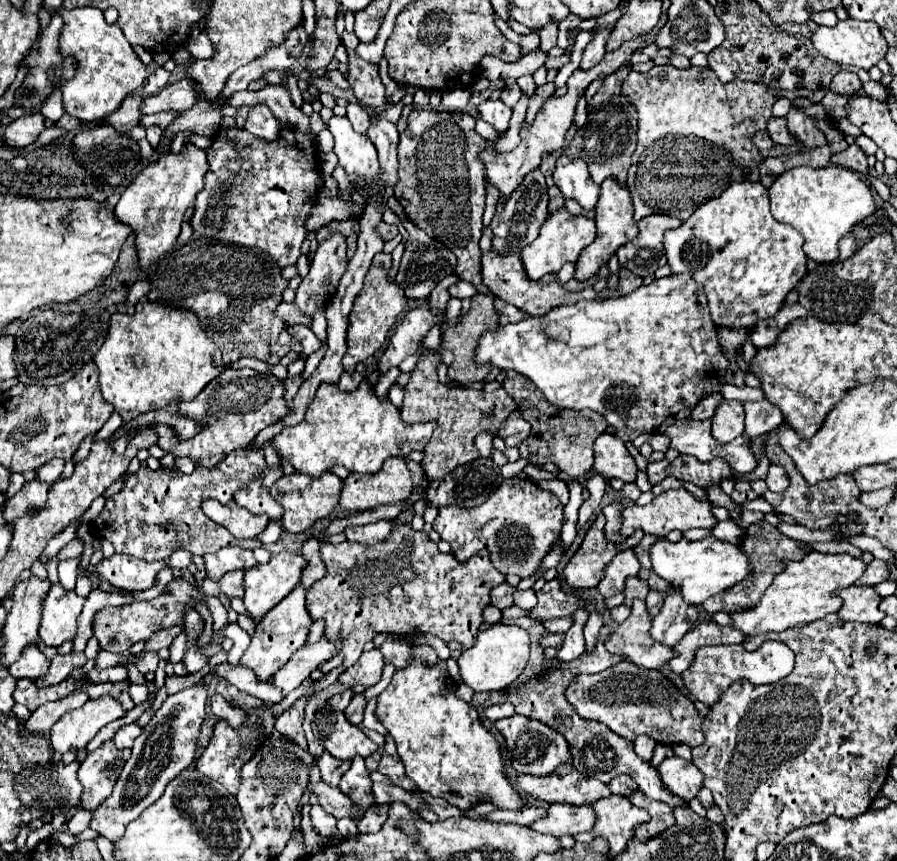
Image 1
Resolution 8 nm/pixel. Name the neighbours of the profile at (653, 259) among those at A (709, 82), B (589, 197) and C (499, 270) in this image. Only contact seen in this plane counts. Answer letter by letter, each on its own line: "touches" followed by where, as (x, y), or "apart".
A: touches (661, 214)
B: apart
C: touches (632, 272)

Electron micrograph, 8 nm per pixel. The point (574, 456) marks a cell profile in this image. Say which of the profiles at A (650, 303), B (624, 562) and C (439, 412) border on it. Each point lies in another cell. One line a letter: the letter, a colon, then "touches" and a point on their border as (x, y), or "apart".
A: touches (550, 402)
B: apart
C: touches (510, 396)

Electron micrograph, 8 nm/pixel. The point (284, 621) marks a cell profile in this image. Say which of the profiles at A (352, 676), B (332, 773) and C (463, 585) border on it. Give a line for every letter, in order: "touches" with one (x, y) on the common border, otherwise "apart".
A: apart
B: apart
C: touches (306, 608)

